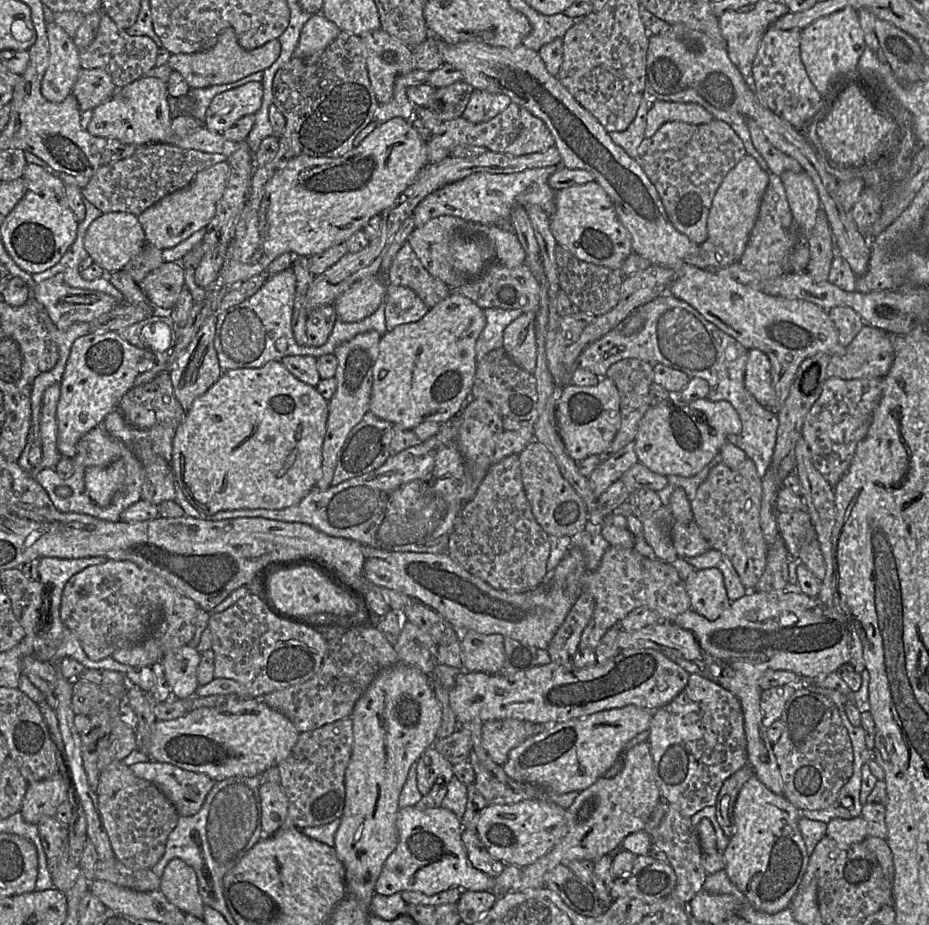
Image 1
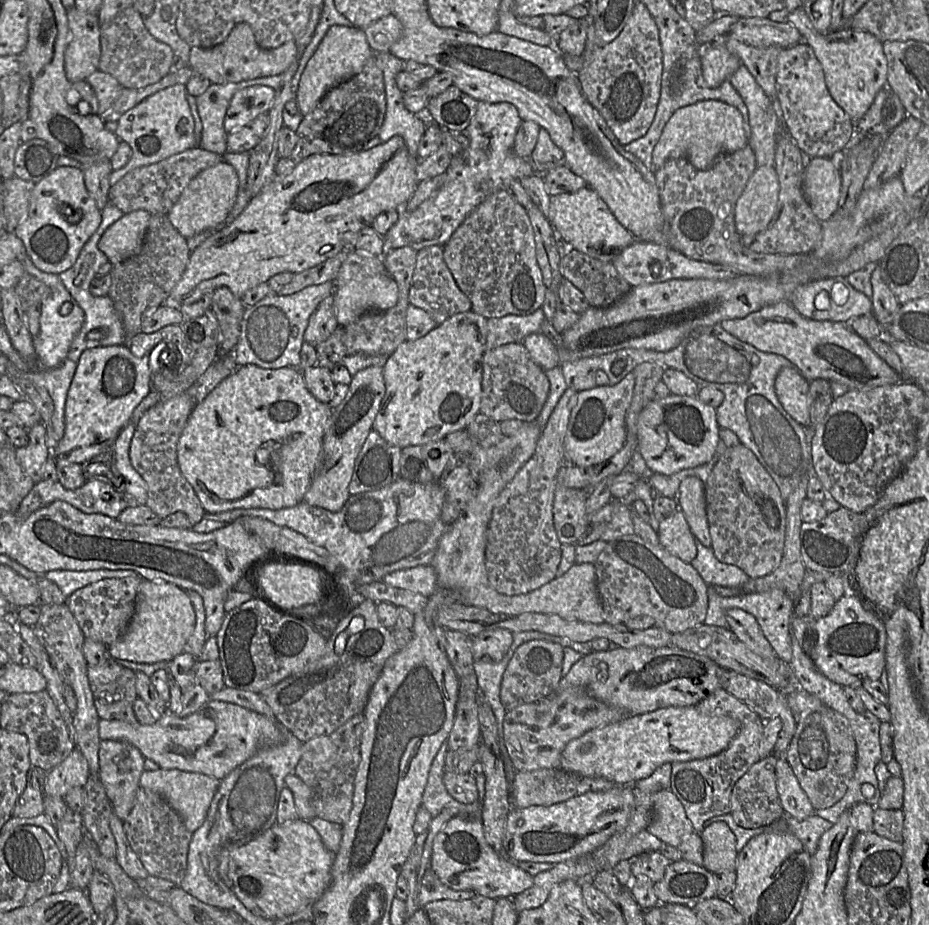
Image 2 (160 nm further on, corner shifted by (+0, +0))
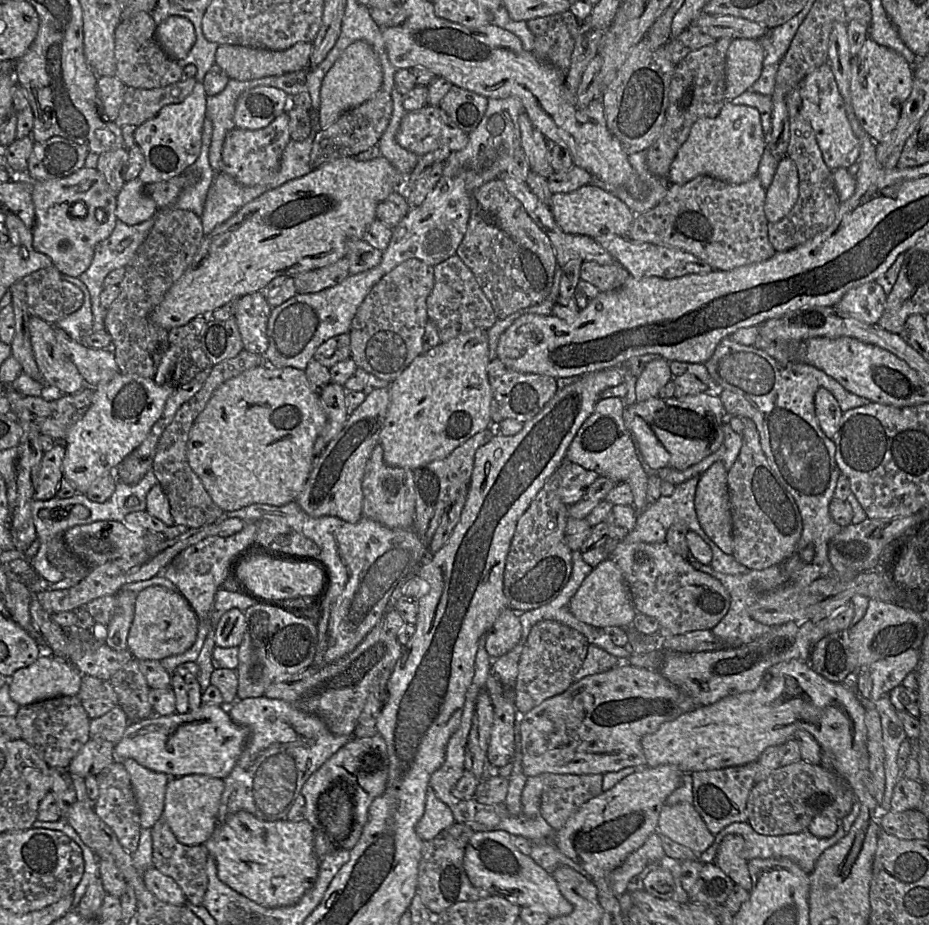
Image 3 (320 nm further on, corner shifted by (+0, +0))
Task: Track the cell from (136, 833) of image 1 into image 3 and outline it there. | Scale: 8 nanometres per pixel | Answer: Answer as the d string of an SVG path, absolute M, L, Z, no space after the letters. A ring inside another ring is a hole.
M163 816L156 821L150 830L153 867L162 874L171 877L182 889L188 902L195 906L201 906L208 884L205 866L209 854L206 847L203 844L185 845L180 843Z

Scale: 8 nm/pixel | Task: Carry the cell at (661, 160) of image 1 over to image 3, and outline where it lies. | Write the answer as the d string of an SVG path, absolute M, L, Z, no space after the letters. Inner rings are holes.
M700 175L683 185L675 183L670 184L666 196L660 201L660 203L657 206L652 208L651 210L648 210L642 214L635 216L631 229L625 237L628 239L632 239L634 241L648 242L659 246L677 248L684 252L693 254L701 260L704 260L711 267L713 267L714 270L729 271L744 265L749 265L768 260L776 254L776 251L768 238L769 222L764 213L765 199L766 189L764 189L764 187L762 186L760 179L757 175L753 177L751 180L738 185L729 184L710 176Z

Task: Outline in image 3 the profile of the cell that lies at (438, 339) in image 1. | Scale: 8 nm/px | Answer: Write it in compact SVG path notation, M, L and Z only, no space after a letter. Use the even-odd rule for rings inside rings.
M475 329L440 343L417 356L411 364L389 384L390 403L380 432L384 463L391 467L414 470L447 457L455 448L492 424L490 417L491 387L488 379L489 363L487 331Z

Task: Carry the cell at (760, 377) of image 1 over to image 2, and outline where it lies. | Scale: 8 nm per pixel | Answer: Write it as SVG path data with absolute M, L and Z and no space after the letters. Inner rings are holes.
M784 367L775 380L775 392L785 411L807 428L810 424L807 394L809 381L795 367Z

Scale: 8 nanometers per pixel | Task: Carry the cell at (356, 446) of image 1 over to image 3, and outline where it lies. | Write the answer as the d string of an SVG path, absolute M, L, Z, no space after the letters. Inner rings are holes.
M381 444L375 446L366 465L362 480L362 493L363 517L378 522L390 529L413 529L415 520L415 489L412 470L386 465L383 460L383 447Z

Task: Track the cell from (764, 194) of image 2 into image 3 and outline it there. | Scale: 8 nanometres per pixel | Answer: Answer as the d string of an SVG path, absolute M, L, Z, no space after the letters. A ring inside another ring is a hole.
M788 157L778 163L771 185L766 189L764 213L769 223L782 220L793 208L799 196L799 176L796 164Z

